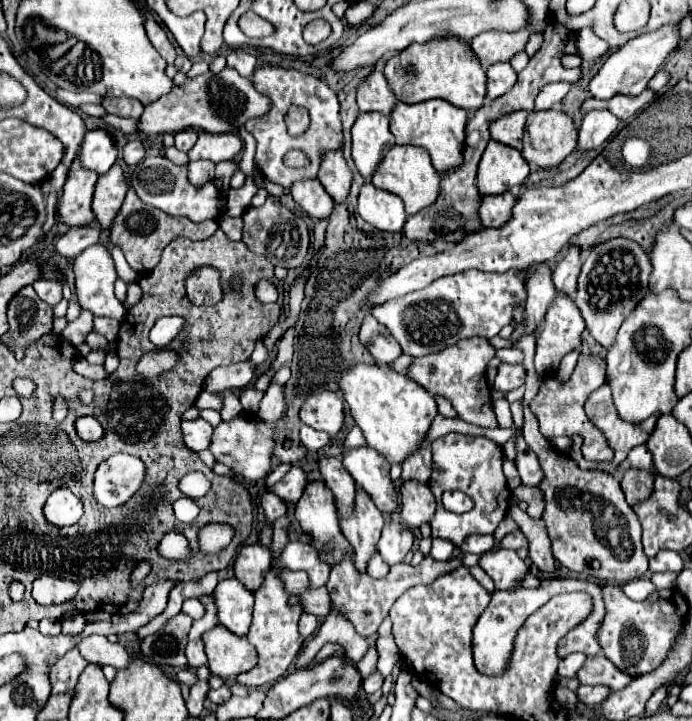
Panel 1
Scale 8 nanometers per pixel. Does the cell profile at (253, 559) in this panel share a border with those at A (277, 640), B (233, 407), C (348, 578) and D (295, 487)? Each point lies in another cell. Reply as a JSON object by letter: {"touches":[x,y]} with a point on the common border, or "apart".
{"A":{"touches":[264,580]},"B":"apart","C":"apart","D":"apart"}

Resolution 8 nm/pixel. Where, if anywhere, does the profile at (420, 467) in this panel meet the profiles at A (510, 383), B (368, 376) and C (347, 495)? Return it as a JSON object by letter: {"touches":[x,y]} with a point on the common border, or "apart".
{"A":"apart","B":{"touches":[410,454]},"C":"apart"}

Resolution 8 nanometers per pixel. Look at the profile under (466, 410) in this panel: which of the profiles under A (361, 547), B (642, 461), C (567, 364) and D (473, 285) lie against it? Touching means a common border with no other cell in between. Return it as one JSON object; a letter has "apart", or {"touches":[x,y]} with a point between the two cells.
{"A":"apart","B":"apart","C":"apart","D":{"touches":[451,345]}}

